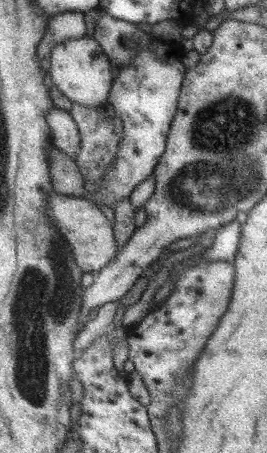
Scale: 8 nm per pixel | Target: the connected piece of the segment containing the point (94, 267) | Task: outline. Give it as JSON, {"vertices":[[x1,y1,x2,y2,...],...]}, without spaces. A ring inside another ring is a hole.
{"vertices":[[53,192,49,197,46,215,59,229,61,236,65,237,83,273,96,273,104,269,120,250,115,236,114,221,108,221,108,217,102,213,100,208,101,206,96,204,90,195,76,197]]}

